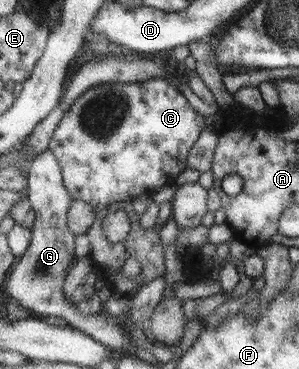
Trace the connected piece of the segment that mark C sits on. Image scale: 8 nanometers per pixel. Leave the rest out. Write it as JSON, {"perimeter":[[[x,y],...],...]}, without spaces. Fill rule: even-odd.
{"perimeter":[[[168,78],[146,81],[101,83],[88,88],[75,100],[54,131],[48,150],[59,161],[62,179],[72,200],[84,200],[94,209],[132,201],[140,194],[153,195],[169,178],[184,174],[191,147],[205,129],[205,118],[191,107]]]}

